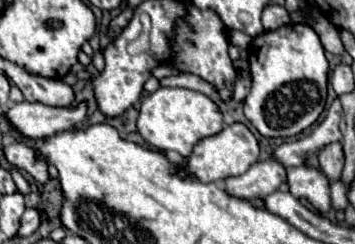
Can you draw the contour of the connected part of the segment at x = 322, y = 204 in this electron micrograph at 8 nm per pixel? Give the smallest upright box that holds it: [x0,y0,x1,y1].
[287,166,331,214]

